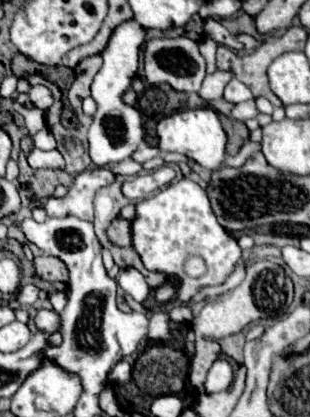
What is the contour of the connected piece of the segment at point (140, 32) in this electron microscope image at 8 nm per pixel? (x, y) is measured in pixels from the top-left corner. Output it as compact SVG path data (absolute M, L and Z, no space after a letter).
M130 19L130 21L124 21L120 27L116 27L106 49L102 51L104 63L102 63L100 71L94 75L94 81L90 87L92 99L98 105L96 119L92 121L92 127L88 133L90 157L120 157L120 161L124 161L136 151L138 143L144 141L144 127L142 127L142 119L140 119L138 109L128 107L122 101L124 91L130 87L132 77L136 75L138 47L142 43L144 43L144 27L140 27L140 23Z

